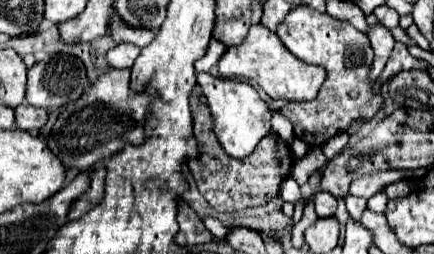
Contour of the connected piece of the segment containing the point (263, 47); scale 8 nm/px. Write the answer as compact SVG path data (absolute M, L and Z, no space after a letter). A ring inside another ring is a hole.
M252 25L248 37L236 45L226 49L220 63L222 77L238 77L256 81L272 99L286 101L312 101L318 95L320 85L326 79L326 69L320 65L310 65L298 57L294 57L270 29L262 29L262 25Z

